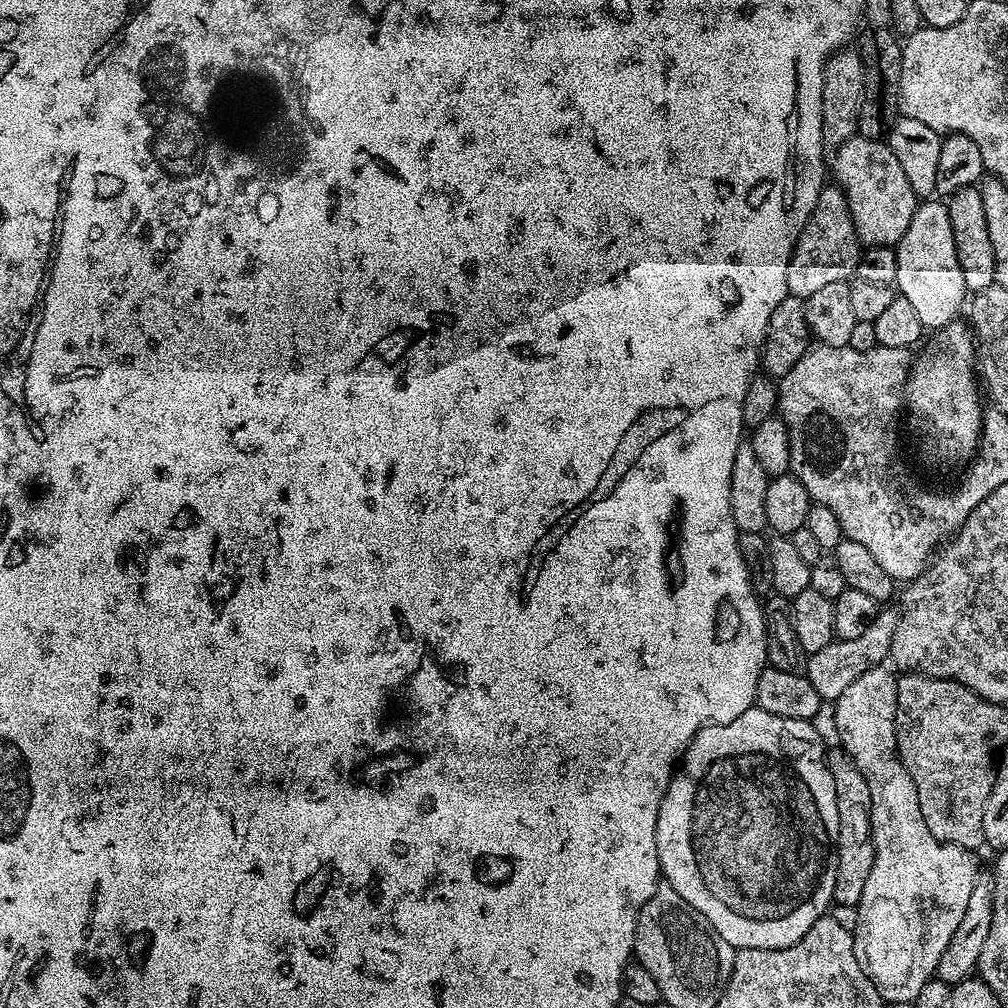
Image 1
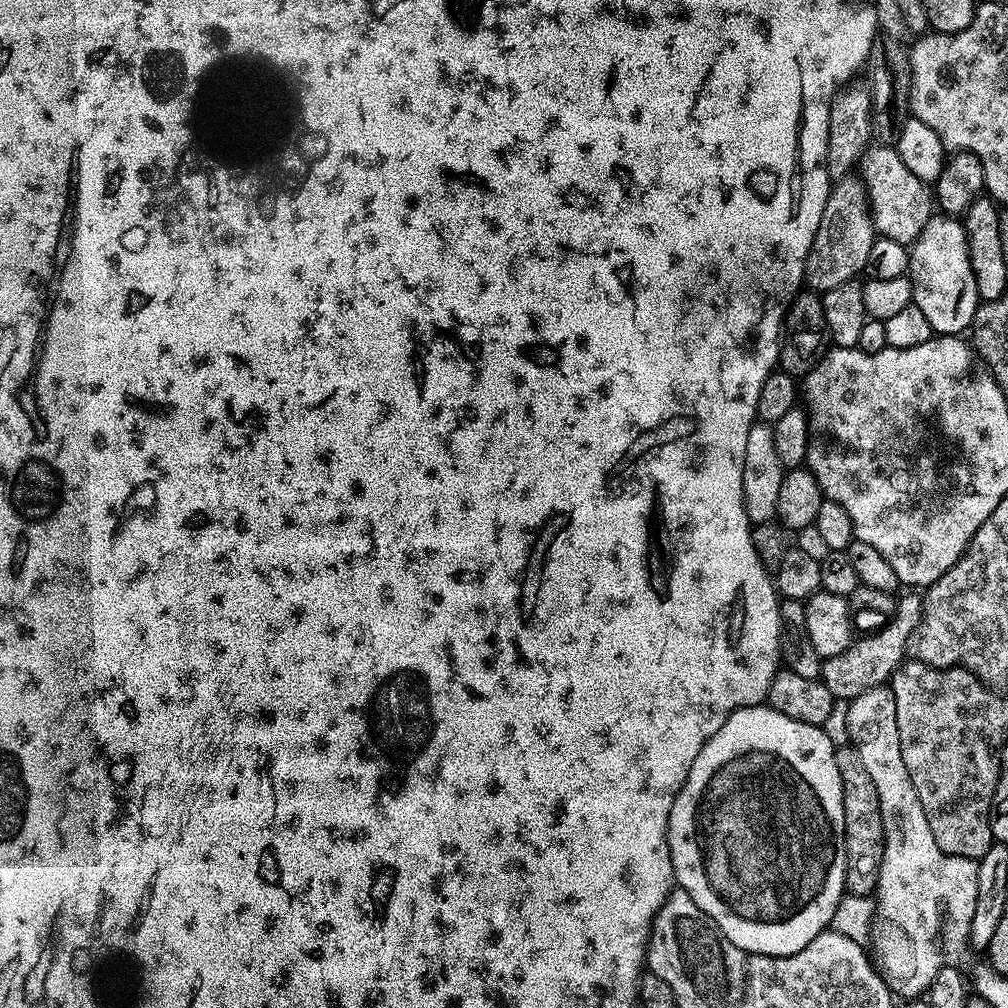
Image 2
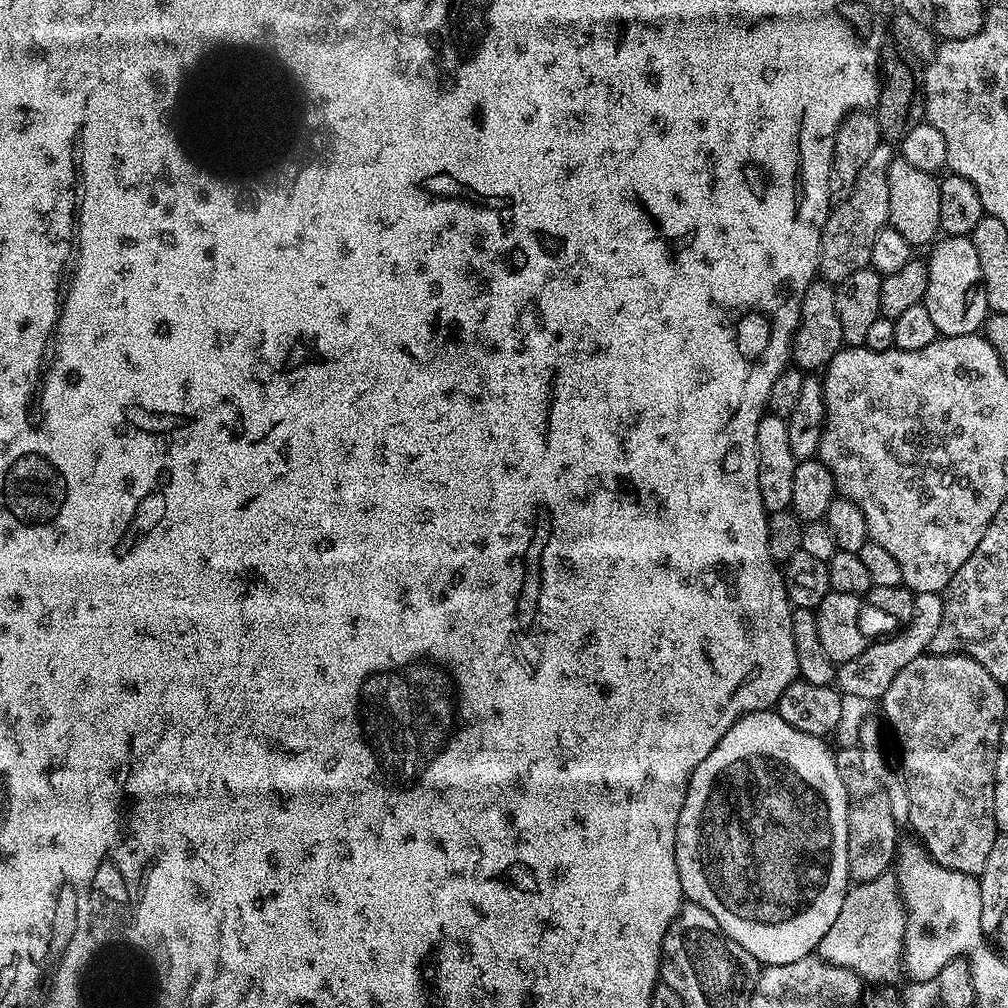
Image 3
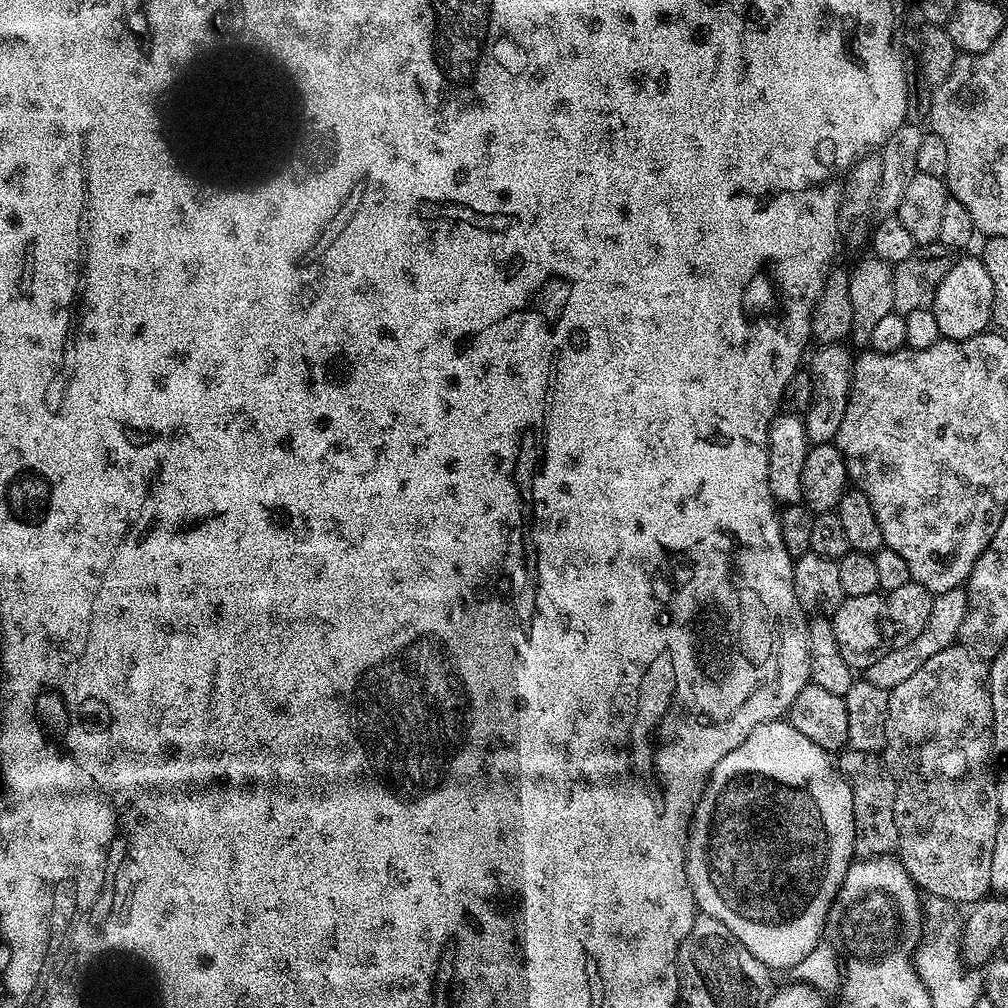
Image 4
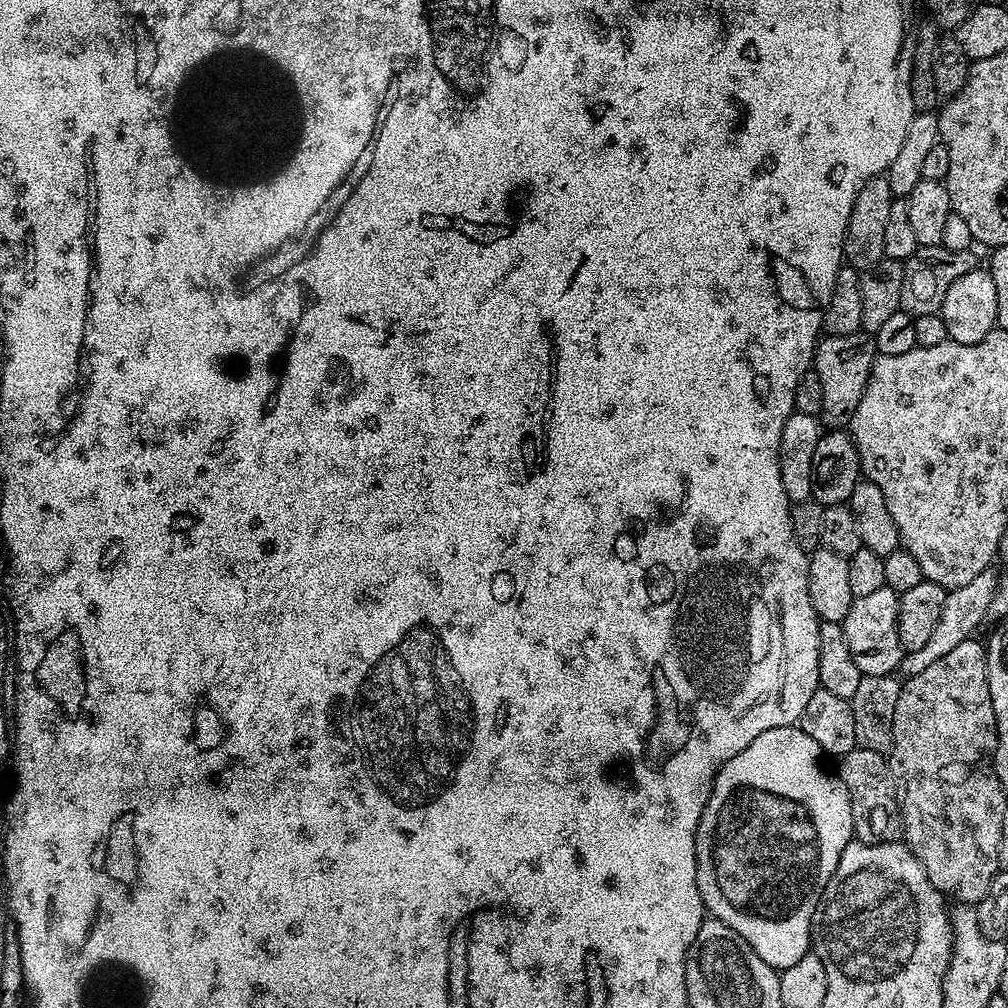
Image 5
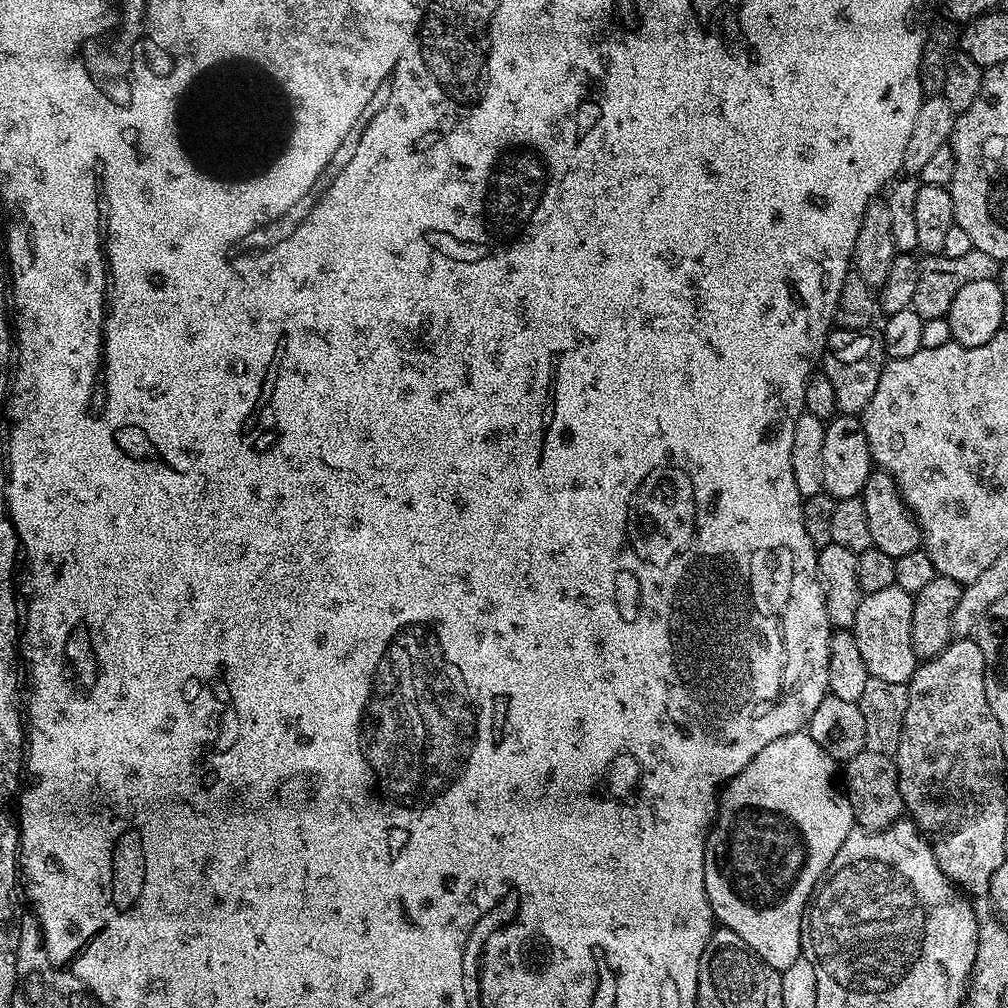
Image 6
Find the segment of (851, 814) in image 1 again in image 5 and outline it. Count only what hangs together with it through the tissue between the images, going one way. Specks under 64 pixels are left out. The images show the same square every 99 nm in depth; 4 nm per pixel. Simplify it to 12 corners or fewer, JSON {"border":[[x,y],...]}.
{"border":[[854,747],[838,775],[852,834],[886,844],[902,832],[901,797],[883,752]]}

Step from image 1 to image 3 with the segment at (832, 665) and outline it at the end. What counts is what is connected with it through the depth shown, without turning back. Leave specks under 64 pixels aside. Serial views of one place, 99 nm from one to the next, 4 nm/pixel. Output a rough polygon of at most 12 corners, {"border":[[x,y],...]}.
{"border":[[917,592],[914,618],[837,667],[843,695],[879,701],[931,649],[945,597]]}

